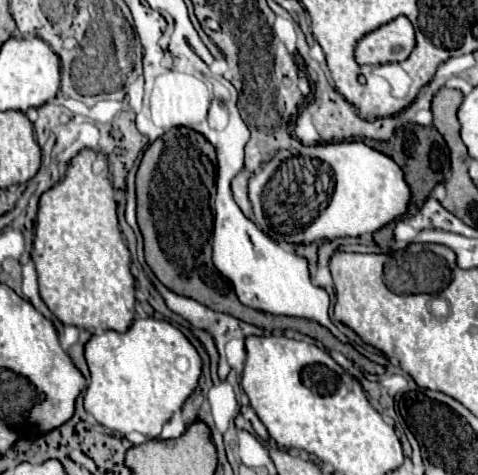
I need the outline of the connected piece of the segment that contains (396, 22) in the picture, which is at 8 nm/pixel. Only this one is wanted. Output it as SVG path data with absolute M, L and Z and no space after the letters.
M399 16L358 40L354 48L354 58L362 66L402 62L408 58L414 46L413 25L405 16Z

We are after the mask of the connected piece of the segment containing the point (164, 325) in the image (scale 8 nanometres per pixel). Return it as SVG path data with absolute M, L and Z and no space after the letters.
M136 318L126 332L92 334L84 356L92 376L84 394L86 412L114 432L140 432L150 438L158 438L172 412L182 408L202 370L202 360L188 338L170 322L156 318Z

